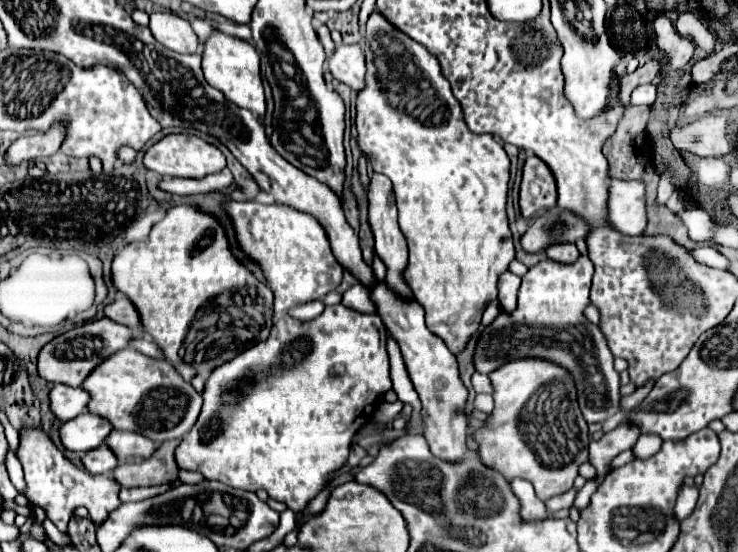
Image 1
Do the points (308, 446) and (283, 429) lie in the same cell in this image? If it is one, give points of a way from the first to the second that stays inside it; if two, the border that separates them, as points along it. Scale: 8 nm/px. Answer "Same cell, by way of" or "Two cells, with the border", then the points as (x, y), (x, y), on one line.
Same cell, by way of (296, 434)

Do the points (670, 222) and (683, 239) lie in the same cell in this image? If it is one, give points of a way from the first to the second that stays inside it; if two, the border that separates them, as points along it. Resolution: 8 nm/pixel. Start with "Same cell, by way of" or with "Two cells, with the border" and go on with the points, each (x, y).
Same cell, by way of (677, 231)

